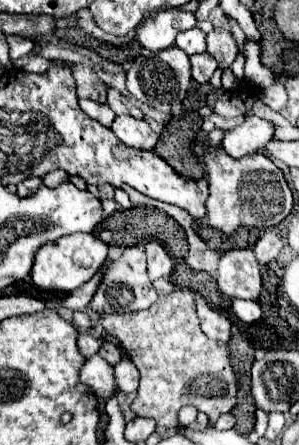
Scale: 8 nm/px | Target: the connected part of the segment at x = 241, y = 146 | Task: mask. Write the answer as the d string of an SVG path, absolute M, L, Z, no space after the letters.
M248 116L240 126L224 134L222 146L230 156L242 158L246 154L264 150L266 144L274 140L274 130L276 126L272 122L256 116Z

